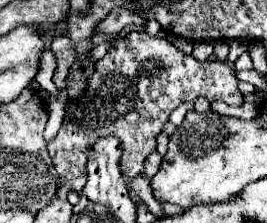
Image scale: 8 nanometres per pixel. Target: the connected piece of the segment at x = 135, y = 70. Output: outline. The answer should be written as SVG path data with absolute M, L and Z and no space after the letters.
M131 31L127 37L121 39L117 47L113 47L103 59L95 63L93 75L87 79L87 87L79 99L71 99L67 103L67 113L63 119L63 125L55 139L47 143L49 157L53 159L53 165L65 181L71 181L75 177L81 177L87 173L87 159L89 151L101 137L117 137L123 145L123 155L119 159L121 173L133 179L135 175L141 175L143 161L157 149L157 135L161 133L163 125L167 123L171 111L175 111L181 103L193 103L197 97L205 97L207 101L225 101L227 105L243 105L243 95L239 91L239 79L235 77L235 71L225 61L197 61L193 55L187 55L173 47L167 39L149 37L141 31Z

